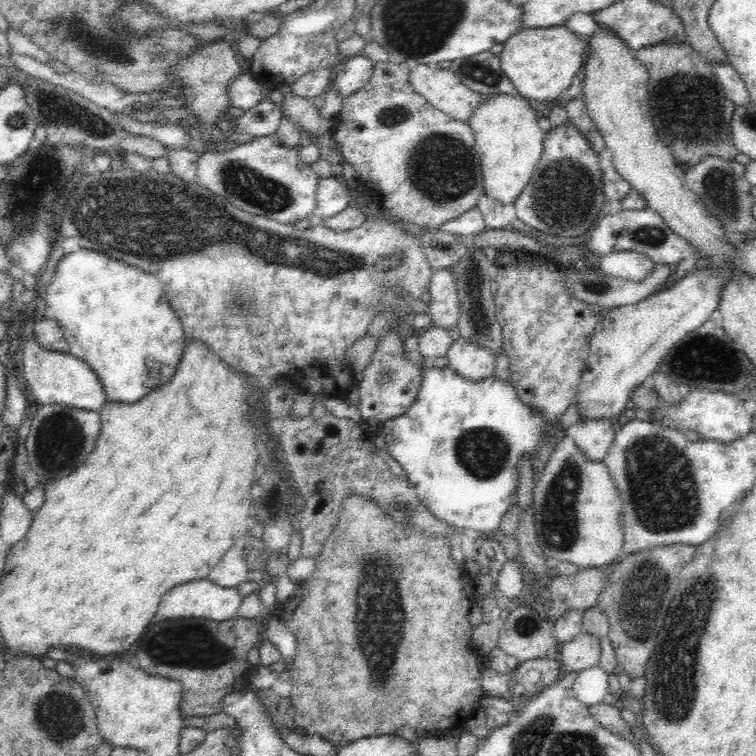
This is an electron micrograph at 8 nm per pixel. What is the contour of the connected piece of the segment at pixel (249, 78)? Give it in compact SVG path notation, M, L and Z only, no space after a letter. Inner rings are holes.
M251 72L241 74L225 89L228 92L229 105L243 111L253 108L266 97L261 86Z

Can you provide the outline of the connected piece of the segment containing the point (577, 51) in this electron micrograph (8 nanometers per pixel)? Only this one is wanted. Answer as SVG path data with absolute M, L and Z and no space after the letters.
M566 25L522 28L503 44L499 59L504 75L512 82L518 95L548 104L564 98L575 77L581 73L584 43Z

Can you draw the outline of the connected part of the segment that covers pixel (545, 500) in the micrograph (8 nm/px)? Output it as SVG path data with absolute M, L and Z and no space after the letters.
M570 436L556 443L540 475L536 477L532 490L532 515L534 530L540 548L546 557L568 561L580 569L590 567L610 567L623 556L624 529L621 520L622 500L616 485L603 461L590 460Z

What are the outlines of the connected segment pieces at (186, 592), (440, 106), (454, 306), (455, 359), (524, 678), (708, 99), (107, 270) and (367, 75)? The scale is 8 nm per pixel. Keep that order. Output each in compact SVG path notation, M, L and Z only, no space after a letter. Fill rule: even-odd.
M207 578L192 580L172 588L168 594L162 596L158 616L164 618L210 618L210 620L224 620L233 618L241 606L242 597L237 588L223 588L212 583Z
M410 65L409 82L431 106L448 116L465 122L488 96L473 92L460 83L450 69L435 65Z
M450 266L434 270L428 286L430 304L429 315L433 326L450 329L456 326L460 316L459 292Z
M461 335L454 340L445 357L448 367L470 380L480 380L495 372L495 354Z
M546 657L521 662L514 673L514 683L524 686L526 696L538 694L546 686L557 681L560 665L560 660Z
M662 40L662 42L656 42L656 44L650 44L650 46L634 51L634 56L641 64L644 64L649 75L647 99L656 133L660 135L664 145L670 148L675 161L678 164L698 164L708 154L715 154L724 160L732 161L732 158L739 153L738 149L731 144L730 135L730 116L735 110L735 104L726 97L703 55L694 50L686 41Z
M79 248L74 252L65 254L57 263L51 281L46 287L44 292L45 306L53 311L54 318L58 321L58 324L62 327L64 336L69 344L68 353L82 360L90 365L90 368L98 375L104 392L106 393L107 400L115 400L116 402L138 402L142 396L146 396L152 388L158 388L162 382L166 382L174 372L176 372L176 366L182 358L182 352L184 352L184 338L185 331L183 330L183 324L174 309L169 305L167 296L164 296L164 287L159 281L159 277L156 275L144 272L139 268L130 266L121 260L114 260L107 254L100 254L100 252L94 252L94 250L86 250L86 248Z
M362 54L349 57L348 62L336 74L334 87L348 97L351 93L357 92L364 84L371 80L374 74L374 64L369 58Z

